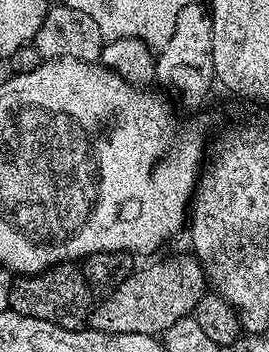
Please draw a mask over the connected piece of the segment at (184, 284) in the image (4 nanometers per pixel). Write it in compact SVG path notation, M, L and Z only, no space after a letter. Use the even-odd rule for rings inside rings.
M193 256L174 258L171 262L158 262L155 266L135 269L119 286L113 287L102 303L91 309L89 329L105 334L161 335L176 320L193 315L196 304L207 293L205 270Z

